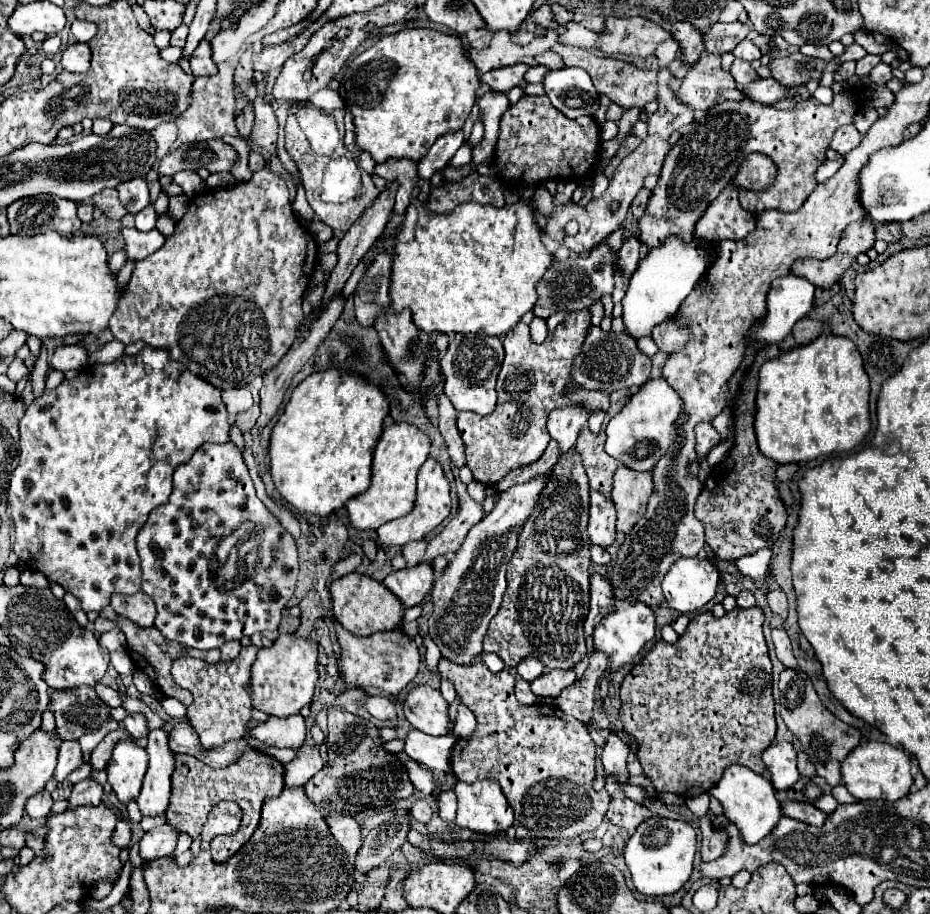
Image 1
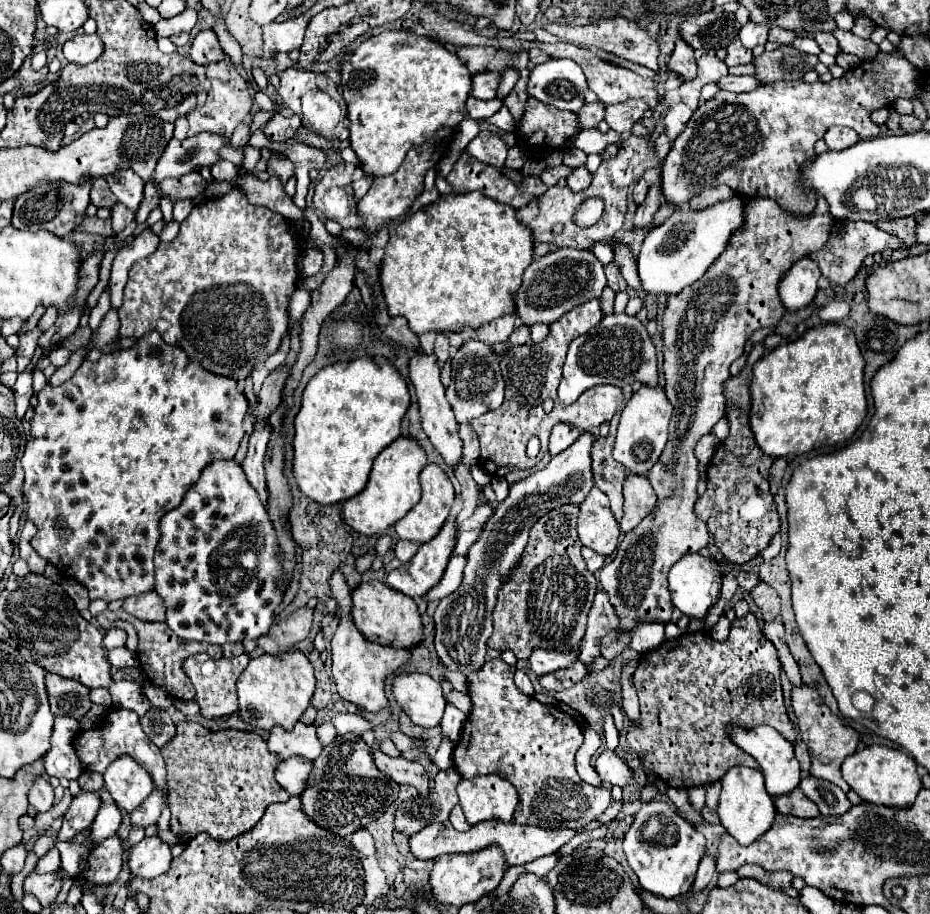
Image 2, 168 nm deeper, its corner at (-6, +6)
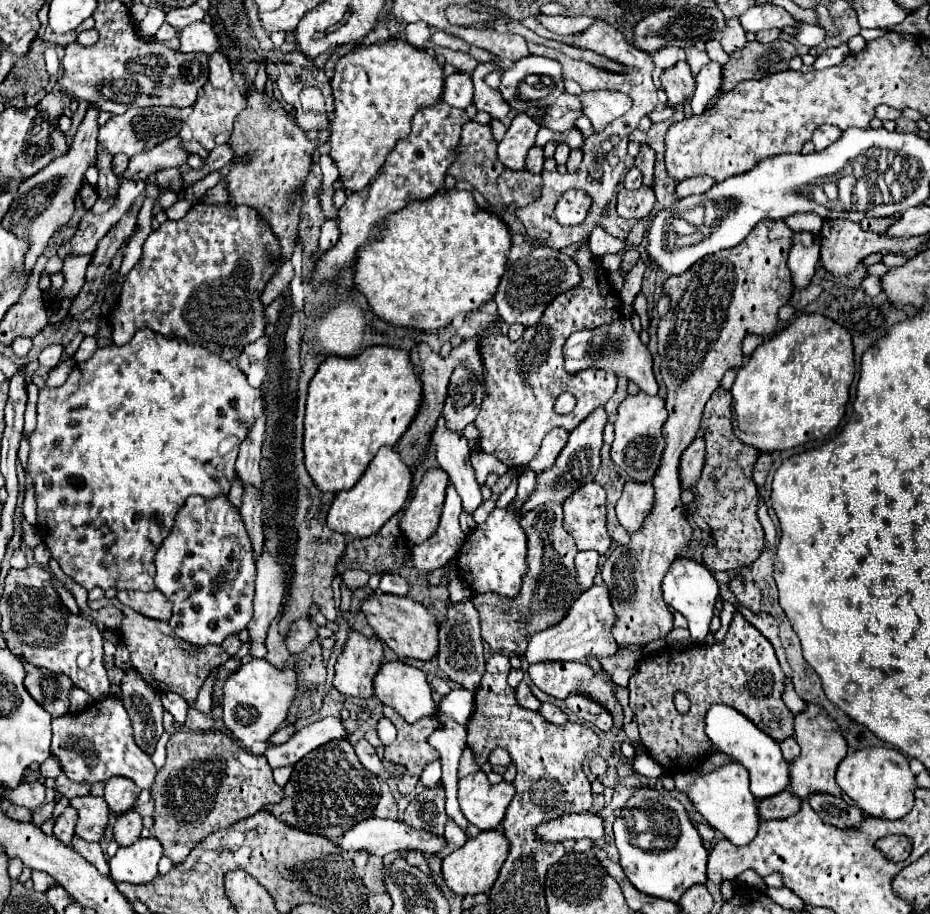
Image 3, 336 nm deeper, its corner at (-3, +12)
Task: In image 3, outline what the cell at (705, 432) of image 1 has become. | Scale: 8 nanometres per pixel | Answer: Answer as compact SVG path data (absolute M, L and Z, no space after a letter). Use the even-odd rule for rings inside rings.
M695 438L693 444L681 456L681 484L685 484L685 488L691 488L699 480L703 458L705 458L705 440Z

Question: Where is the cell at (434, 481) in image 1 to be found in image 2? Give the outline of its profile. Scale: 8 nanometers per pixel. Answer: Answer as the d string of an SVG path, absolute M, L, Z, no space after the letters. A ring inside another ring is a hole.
M426 464L424 466L424 470L420 474L420 484L422 484L422 498L420 498L420 502L402 520L398 520L394 524L394 530L396 530L396 534L402 540L414 540L414 542L424 544L424 542L432 540L440 532L444 520L448 518L450 506L454 502L454 486L448 480L448 476L442 472L442 468L436 466L436 464Z

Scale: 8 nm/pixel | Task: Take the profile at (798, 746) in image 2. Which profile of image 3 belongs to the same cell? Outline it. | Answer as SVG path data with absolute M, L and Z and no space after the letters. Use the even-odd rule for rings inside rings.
M787 738L781 742L781 750L787 762L793 762L799 756L799 744L795 742L795 738Z

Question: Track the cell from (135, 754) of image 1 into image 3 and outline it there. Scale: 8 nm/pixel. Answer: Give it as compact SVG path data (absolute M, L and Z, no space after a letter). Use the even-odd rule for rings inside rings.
M113 776L105 782L105 800L113 814L123 814L133 808L141 788L133 784L133 780L125 776Z

